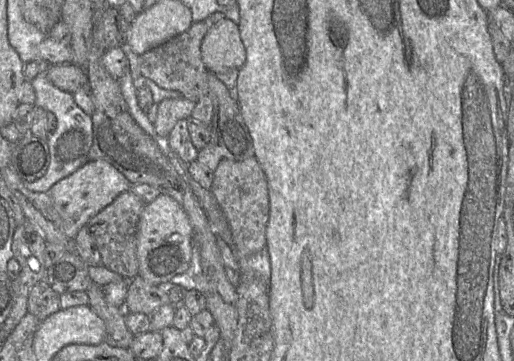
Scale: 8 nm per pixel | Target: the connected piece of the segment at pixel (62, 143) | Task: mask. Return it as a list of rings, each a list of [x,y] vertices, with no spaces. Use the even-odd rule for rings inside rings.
[[[47,70],[40,72],[31,84],[36,99],[35,106],[52,112],[57,119],[57,127],[47,136],[50,153],[50,163],[45,175],[34,182],[25,182],[27,189],[34,192],[48,193],[50,189],[63,178],[71,175],[88,161],[88,152],[93,142],[93,122],[74,101],[73,94],[54,86],[47,78]]]

